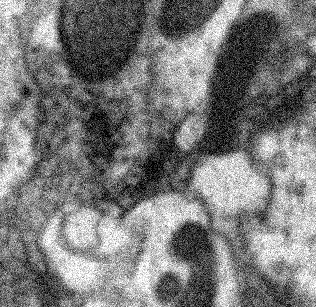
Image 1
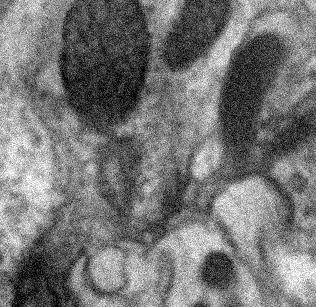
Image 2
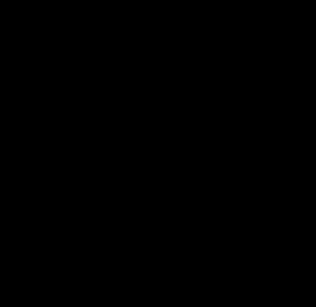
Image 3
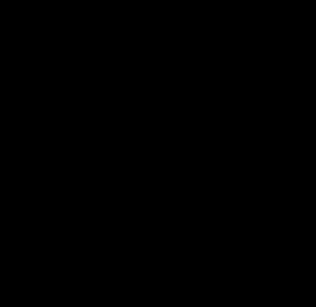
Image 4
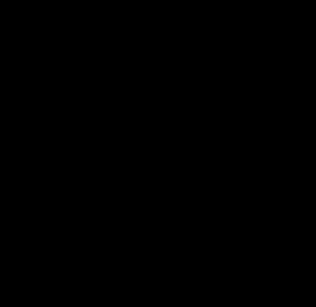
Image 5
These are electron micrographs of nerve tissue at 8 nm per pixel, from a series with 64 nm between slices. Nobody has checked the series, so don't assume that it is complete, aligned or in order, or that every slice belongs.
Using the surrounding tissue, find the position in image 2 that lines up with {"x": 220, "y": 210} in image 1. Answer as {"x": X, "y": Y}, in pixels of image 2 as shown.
{"x": 243, "y": 237}

